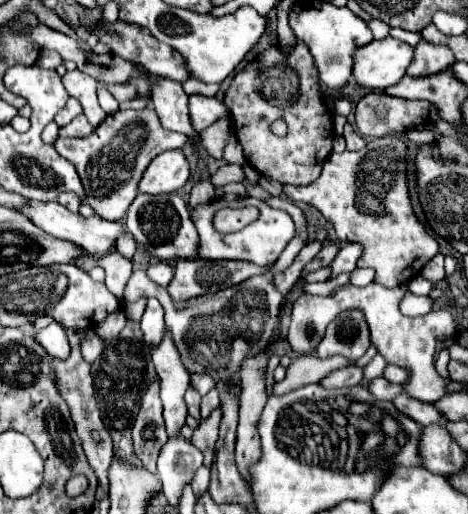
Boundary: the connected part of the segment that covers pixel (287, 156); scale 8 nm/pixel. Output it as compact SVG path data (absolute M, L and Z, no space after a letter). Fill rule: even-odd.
M296 40L296 44L290 48L288 54L282 52L280 44L270 44L270 48L264 50L255 59L234 76L234 80L230 82L230 86L224 94L224 104L230 110L234 134L238 136L238 142L244 150L248 164L254 166L262 176L276 180L280 184L294 184L294 186L310 184L320 176L322 166L324 166L326 158L330 156L332 144L334 144L332 112L328 110L328 106L324 106L324 94L320 90L318 68L316 68L306 44L302 44L302 40ZM280 58L284 58L284 64L294 68L300 76L300 98L288 110L270 106L266 100L260 98L260 94L256 90L258 70L272 66L272 64L282 64ZM276 120L286 120L286 124L288 124L286 136L272 134L270 126Z

